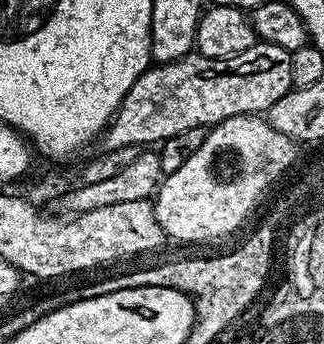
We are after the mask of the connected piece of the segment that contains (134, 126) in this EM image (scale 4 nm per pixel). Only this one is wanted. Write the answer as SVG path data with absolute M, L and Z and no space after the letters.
M258 40L251 48L247 48L247 52L239 52L239 56L230 58L208 58L190 52L173 62L150 65L149 69L138 76L135 84L131 84L127 96L123 96L113 121L104 131L103 146L105 150L118 150L124 146L149 148L152 147L149 146L152 142L160 144L171 136L179 136L179 132L187 132L187 128L212 128L231 116L261 116L268 112L275 100L279 100L279 96L292 89L291 53L270 42Z

